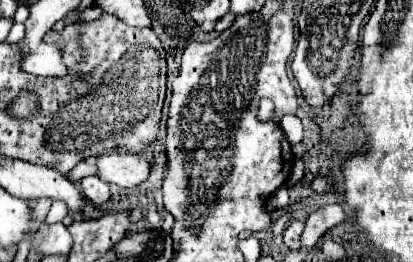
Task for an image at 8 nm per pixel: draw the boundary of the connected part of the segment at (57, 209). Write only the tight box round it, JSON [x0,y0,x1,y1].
[46,200,68,224]

